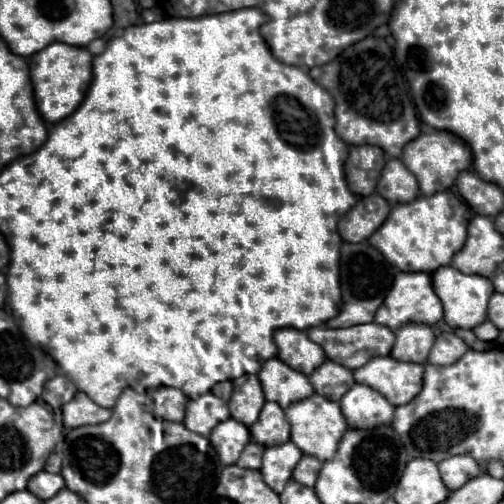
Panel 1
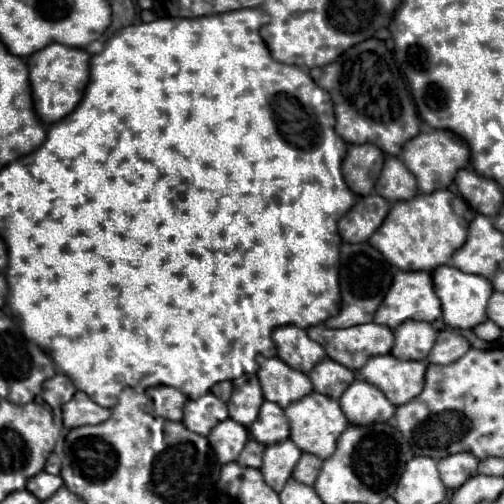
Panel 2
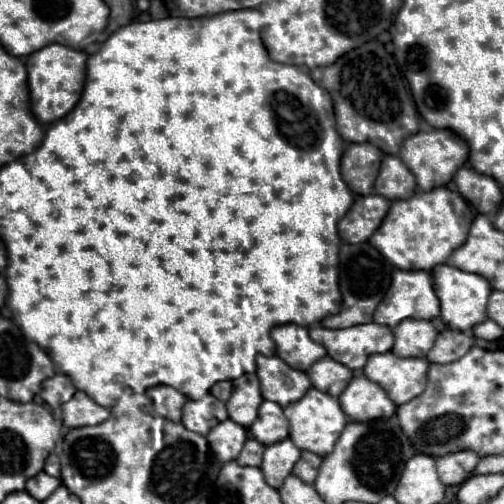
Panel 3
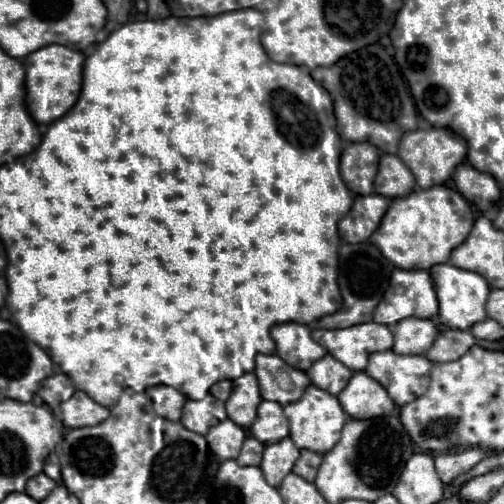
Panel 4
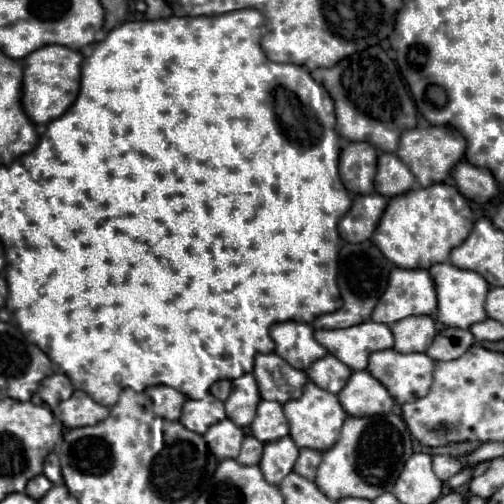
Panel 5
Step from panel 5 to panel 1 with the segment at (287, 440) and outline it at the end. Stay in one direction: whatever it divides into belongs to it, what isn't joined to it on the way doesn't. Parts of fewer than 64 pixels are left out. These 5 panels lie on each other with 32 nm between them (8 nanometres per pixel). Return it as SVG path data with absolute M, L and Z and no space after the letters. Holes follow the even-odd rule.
M292 442L266 448L264 458L262 458L262 468L260 468L264 482L276 494L280 494L284 490L284 484L290 480L292 470L296 468L300 458L302 458L302 452Z

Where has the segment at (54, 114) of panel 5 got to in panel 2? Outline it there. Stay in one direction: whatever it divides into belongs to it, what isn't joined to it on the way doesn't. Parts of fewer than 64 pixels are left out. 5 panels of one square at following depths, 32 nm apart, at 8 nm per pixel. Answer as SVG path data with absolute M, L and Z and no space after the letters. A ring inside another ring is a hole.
M50 44L40 52L34 52L28 58L30 70L30 88L36 116L44 124L52 124L68 116L82 98L82 92L88 82L88 62L90 54L80 48L68 48L64 44Z

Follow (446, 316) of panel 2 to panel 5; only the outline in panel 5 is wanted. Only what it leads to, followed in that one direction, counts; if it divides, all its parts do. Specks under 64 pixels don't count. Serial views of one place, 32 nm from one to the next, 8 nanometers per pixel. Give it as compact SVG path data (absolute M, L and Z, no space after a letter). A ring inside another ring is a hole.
M442 262L430 268L430 276L436 284L436 294L438 294L438 308L436 308L438 322L452 328L470 328L472 324L484 322L488 318L484 310L488 282L478 272L468 272L468 270L452 266L450 262Z

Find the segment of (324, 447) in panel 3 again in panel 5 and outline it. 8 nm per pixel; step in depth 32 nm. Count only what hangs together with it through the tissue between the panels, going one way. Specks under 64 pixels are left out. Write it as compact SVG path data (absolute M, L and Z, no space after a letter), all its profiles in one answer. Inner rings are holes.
M312 382L304 384L302 396L298 400L288 400L284 404L284 414L288 418L290 424L290 436L296 442L298 448L312 448L312 450L328 450L334 442L336 436L340 436L340 428L344 424L344 416L348 416L342 408L342 404L338 402L336 394L330 394L324 388L318 388Z

